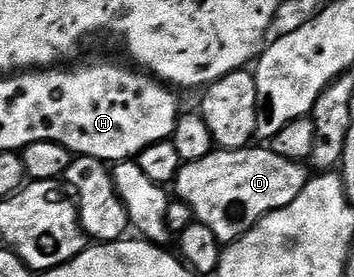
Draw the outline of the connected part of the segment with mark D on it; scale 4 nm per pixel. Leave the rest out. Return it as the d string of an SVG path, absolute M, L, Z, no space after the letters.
M250 144L243 150L214 149L213 153L203 160L182 164L177 173L176 197L181 198L183 204L190 206L194 219L207 224L207 228L211 228L211 232L215 232L215 236L222 244L242 238L256 222L263 220L263 216L267 216L279 208L287 208L287 204L291 204L291 200L295 200L295 196L299 196L299 192L303 192L303 188L311 177L310 171L302 163L287 160L276 154L274 150L270 150L264 145L261 145L262 147L257 145L261 144Z

